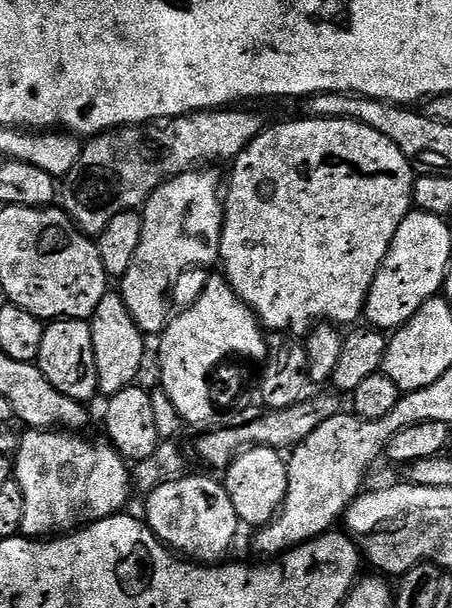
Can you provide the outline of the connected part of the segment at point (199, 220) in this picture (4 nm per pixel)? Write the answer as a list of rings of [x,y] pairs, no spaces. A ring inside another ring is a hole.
[[[195,169],[161,183],[148,197],[140,214],[144,233],[140,233],[140,246],[128,273],[120,280],[120,294],[132,321],[147,337],[161,336],[172,315],[171,291],[176,279],[193,267],[213,268],[219,262],[218,250],[222,236],[224,203],[220,191],[214,188],[210,175],[201,175]]]

